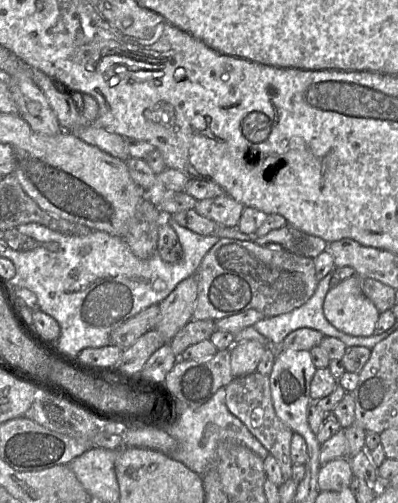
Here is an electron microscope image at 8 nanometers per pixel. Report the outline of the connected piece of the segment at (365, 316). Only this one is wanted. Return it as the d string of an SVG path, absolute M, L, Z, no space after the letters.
M358 275L341 281L328 291L323 312L326 319L339 331L361 337L375 334L380 314L362 292Z

